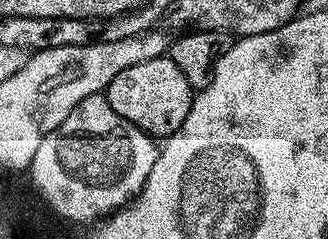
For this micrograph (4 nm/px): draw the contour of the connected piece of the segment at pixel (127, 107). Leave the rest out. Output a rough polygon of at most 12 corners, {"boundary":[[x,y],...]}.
{"boundary":[[164,55],[125,67],[105,96],[121,119],[166,139],[193,90]]}

